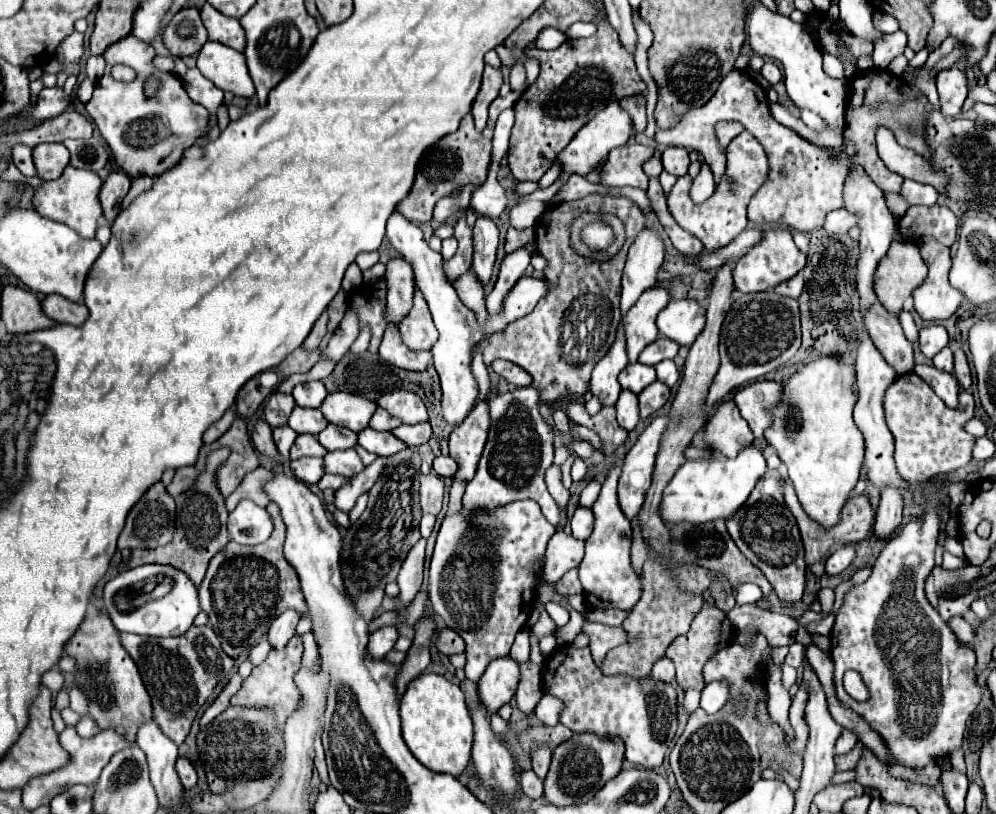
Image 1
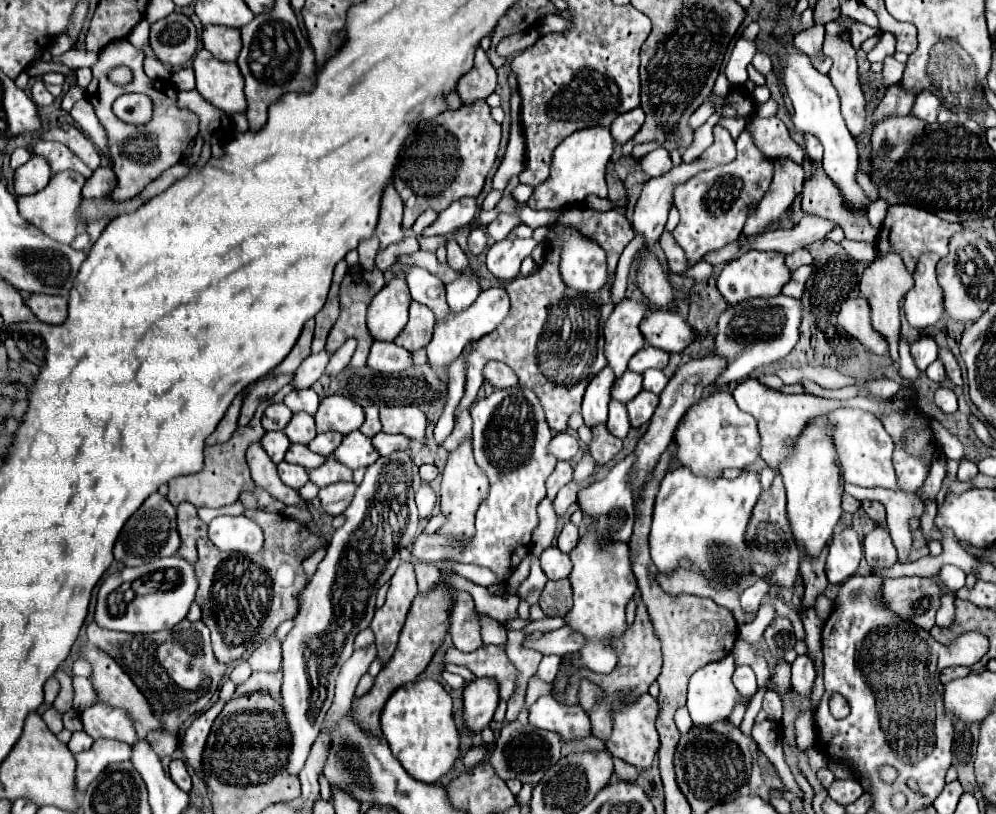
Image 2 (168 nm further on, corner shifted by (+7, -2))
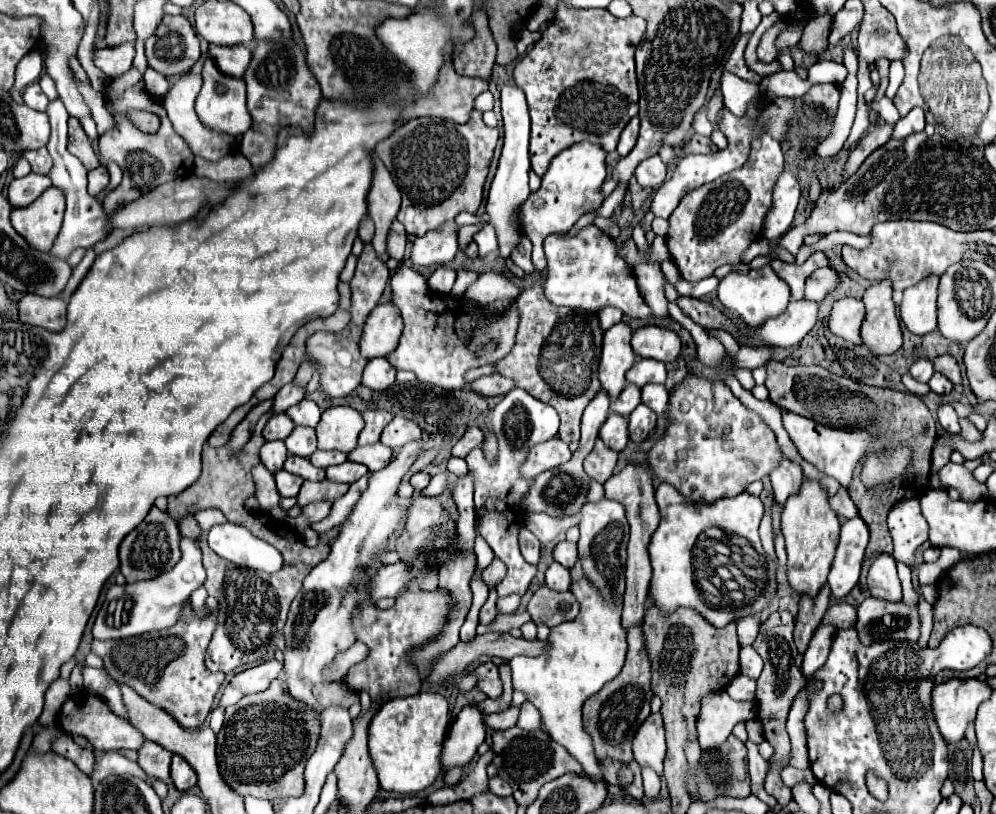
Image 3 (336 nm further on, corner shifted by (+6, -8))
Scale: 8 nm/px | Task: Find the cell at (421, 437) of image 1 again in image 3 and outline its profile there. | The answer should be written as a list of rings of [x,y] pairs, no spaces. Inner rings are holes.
[[[374,443],[374,445],[366,445],[366,447],[356,447],[348,455],[348,461],[366,465],[370,473],[384,469],[390,463],[390,459],[392,459],[392,449],[388,449],[382,443]]]

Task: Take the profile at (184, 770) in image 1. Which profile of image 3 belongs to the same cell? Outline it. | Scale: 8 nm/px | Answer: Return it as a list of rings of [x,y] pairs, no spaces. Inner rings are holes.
[[[174,755],[172,757],[172,767],[170,767],[170,773],[172,773],[172,779],[174,779],[174,785],[178,791],[190,791],[194,785],[196,785],[196,773],[194,769],[190,769],[190,763],[184,761],[182,757]]]

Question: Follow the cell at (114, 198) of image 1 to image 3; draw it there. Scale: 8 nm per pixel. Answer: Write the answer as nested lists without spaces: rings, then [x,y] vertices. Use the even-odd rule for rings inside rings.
[[[98,167],[88,171],[88,193],[90,195],[98,195],[104,187],[108,185],[108,169],[106,167]]]

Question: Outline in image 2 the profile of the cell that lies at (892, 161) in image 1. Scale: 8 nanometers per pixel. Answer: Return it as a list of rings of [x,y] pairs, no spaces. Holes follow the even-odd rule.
[[[831,21],[825,25],[825,55],[833,57],[833,67],[829,71],[829,77],[833,85],[839,89],[841,95],[841,111],[847,123],[847,129],[853,137],[859,137],[859,129],[867,127],[867,111],[865,111],[865,97],[859,87],[859,75],[857,75],[857,61],[855,61],[855,49],[851,45],[845,45],[843,39],[837,39],[837,33],[843,33],[845,29]]]

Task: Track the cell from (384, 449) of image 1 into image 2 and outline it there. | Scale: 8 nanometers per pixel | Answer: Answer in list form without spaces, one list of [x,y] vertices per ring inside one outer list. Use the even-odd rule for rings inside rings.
[[[353,431],[335,449],[333,457],[351,469],[357,469],[357,467],[369,467],[379,455],[367,435],[363,435],[361,431]]]

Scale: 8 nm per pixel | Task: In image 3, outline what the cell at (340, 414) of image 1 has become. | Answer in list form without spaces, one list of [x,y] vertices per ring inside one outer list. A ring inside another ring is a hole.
[[[330,407],[322,413],[320,425],[316,427],[318,449],[336,449],[342,453],[350,453],[356,447],[362,427],[364,419],[356,409]]]

